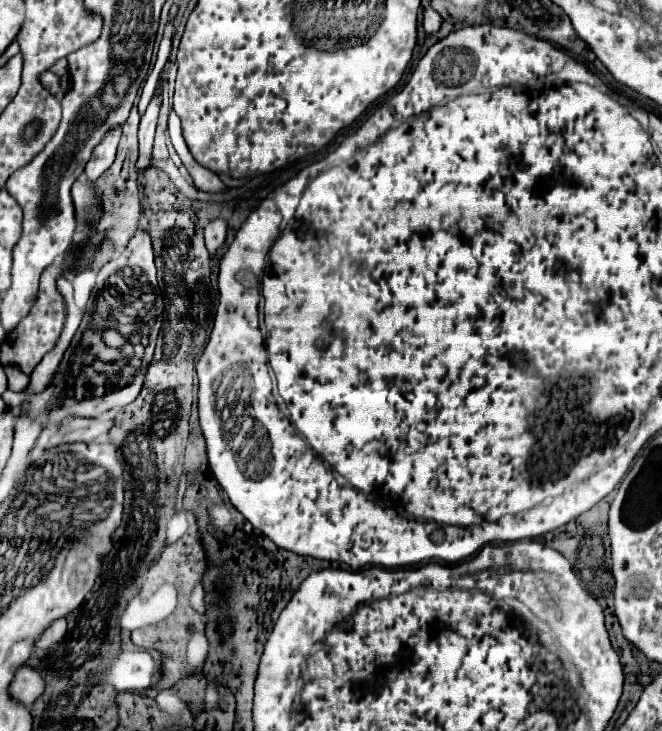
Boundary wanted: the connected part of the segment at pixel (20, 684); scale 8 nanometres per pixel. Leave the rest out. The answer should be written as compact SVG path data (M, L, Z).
M20 668L10 684L10 694L18 702L30 706L44 690L44 680L40 678L38 670L32 668Z

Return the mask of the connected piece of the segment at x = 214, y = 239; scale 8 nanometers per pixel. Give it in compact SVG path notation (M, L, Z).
M222 218L210 220L210 222L206 224L204 234L206 234L206 248L208 248L210 254L214 254L214 252L222 246L222 242L224 242L224 238L226 238L226 222L224 222Z

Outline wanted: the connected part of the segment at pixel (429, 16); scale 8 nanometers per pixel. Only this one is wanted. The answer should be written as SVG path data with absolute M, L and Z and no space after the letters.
M428 8L428 10L424 12L424 18L422 18L422 26L424 26L424 30L426 30L428 34L432 34L432 32L436 32L436 30L440 28L440 24L442 24L440 14L434 12L432 8Z

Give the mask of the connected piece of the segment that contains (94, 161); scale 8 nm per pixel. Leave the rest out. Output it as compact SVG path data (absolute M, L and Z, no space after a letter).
M112 130L112 134L108 138L104 138L104 142L100 146L96 146L92 158L86 162L84 166L84 174L88 178L88 184L92 188L96 188L96 180L100 178L100 174L104 170L110 168L110 164L114 162L114 156L116 156L116 146L118 146L118 140L120 140L120 132L122 130Z

